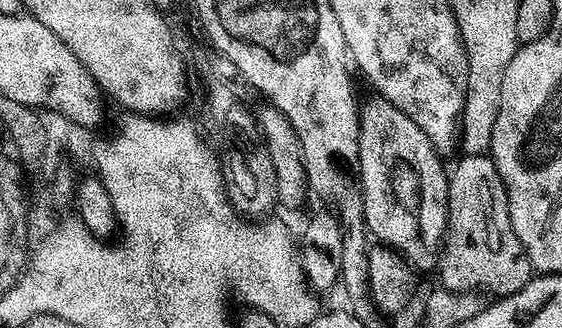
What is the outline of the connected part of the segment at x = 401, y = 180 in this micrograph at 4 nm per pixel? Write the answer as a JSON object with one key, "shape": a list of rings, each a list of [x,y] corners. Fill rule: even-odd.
{"shape":[[[370,95],[366,102],[362,101],[358,110],[358,138],[360,139],[360,167],[358,168],[358,179],[362,187],[362,202],[364,203],[364,215],[366,221],[367,234],[375,242],[383,245],[389,245],[391,249],[401,253],[404,260],[409,265],[413,265],[415,270],[422,269],[433,270],[438,264],[442,242],[446,236],[446,220],[448,219],[448,176],[447,166],[442,166],[443,158],[432,147],[432,143],[424,131],[420,131],[420,127],[416,127],[416,123],[412,123],[412,119],[408,119],[408,115],[404,115],[404,111],[400,111],[400,107],[392,107],[392,103],[388,103],[388,99],[377,95]]]}

